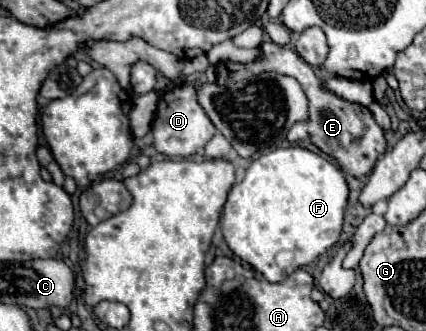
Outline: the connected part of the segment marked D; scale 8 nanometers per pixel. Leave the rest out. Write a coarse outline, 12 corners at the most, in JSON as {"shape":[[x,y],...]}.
{"shape":[[189,83],[161,95],[153,145],[191,157],[215,125]]}

